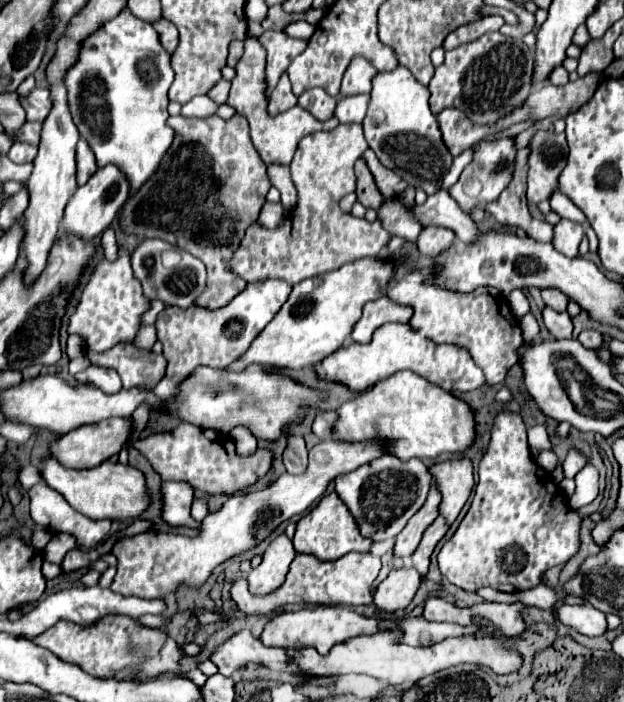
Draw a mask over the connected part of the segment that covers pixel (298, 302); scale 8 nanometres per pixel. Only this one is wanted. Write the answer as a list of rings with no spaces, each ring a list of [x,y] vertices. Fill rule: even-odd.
[[[360,258],[356,262],[340,266],[338,270],[326,272],[324,276],[302,280],[292,288],[290,298],[280,308],[276,318],[272,318],[272,324],[268,324],[268,328],[264,328],[264,332],[256,336],[252,348],[248,348],[248,352],[244,352],[244,356],[236,360],[236,364],[224,370],[240,372],[250,364],[260,364],[264,368],[276,370],[300,370],[318,364],[318,360],[344,346],[352,332],[352,326],[360,318],[362,306],[368,300],[378,298],[378,288],[382,288],[392,278],[392,270],[394,266],[384,264],[380,258]]]

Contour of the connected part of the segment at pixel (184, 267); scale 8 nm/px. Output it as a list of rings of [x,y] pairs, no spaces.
[[[144,240],[132,252],[132,272],[144,288],[144,296],[162,300],[166,306],[188,308],[206,286],[206,266],[192,254],[164,240]]]

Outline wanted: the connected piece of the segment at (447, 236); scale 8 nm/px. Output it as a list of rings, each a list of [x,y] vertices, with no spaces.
[[[428,226],[420,232],[416,244],[418,244],[418,250],[420,250],[420,256],[422,258],[432,258],[432,256],[438,256],[438,252],[446,250],[448,244],[454,242],[454,232],[448,230],[448,228],[440,228],[440,226]]]

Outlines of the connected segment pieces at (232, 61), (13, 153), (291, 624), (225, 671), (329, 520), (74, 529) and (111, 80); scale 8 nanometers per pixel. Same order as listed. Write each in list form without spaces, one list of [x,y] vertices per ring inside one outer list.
[[[234,40],[232,44],[230,44],[230,54],[228,54],[228,66],[236,66],[236,62],[240,60],[240,56],[242,56],[242,52],[244,52],[244,44],[240,42],[240,40]]]
[[[16,142],[16,144],[12,144],[12,148],[8,152],[8,158],[16,164],[24,164],[24,162],[32,162],[36,152],[38,152],[36,146],[26,144],[26,142]]]
[[[318,606],[318,608],[302,608],[302,610],[286,610],[278,614],[276,618],[268,620],[260,640],[266,646],[278,646],[278,648],[304,648],[304,646],[314,646],[320,654],[328,654],[328,650],[338,644],[346,642],[352,636],[370,636],[376,632],[384,632],[380,624],[386,618],[374,614],[374,616],[364,616],[358,612],[352,612],[348,608],[340,606]]]
[[[240,630],[234,636],[230,636],[224,644],[220,644],[210,660],[218,666],[218,672],[222,676],[232,676],[236,670],[240,670],[246,664],[274,664],[284,662],[286,654],[276,648],[266,648],[258,638],[254,638],[248,630]]]
[[[334,492],[324,496],[318,502],[318,506],[314,506],[304,518],[300,518],[292,542],[296,552],[312,554],[318,560],[338,560],[348,552],[366,552],[370,546],[370,542],[364,536],[360,536],[360,528],[348,512],[348,506]]]
[[[44,482],[28,490],[32,520],[50,532],[68,532],[76,536],[78,546],[94,548],[110,532],[110,520],[90,520],[72,510],[70,504]]]
[[[128,8],[84,40],[80,58],[68,70],[68,76],[64,80],[68,88],[70,114],[82,138],[86,138],[92,152],[96,154],[98,166],[116,164],[126,174],[132,190],[138,190],[138,186],[142,186],[156,172],[164,152],[174,140],[174,130],[166,126],[168,88],[172,80],[174,72],[170,66],[170,54],[162,48],[158,32],[152,28],[150,22],[132,16]]]

